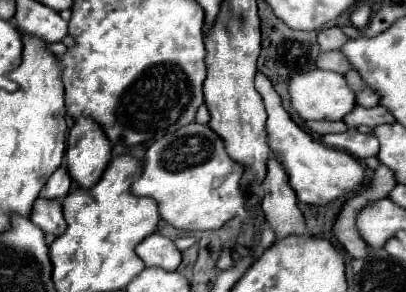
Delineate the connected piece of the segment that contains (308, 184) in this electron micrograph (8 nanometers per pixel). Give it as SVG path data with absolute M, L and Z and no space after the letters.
M262 73L256 75L256 89L262 95L262 101L264 101L264 107L268 113L266 131L270 137L270 149L282 161L282 165L288 173L288 179L290 179L290 187L296 191L296 197L302 203L330 205L332 201L336 201L344 195L360 191L360 187L364 183L364 167L360 165L360 161L356 161L346 151L336 151L336 149L320 143L310 133L300 129L292 121L288 111L282 107L280 95L274 91L270 79L262 77Z

